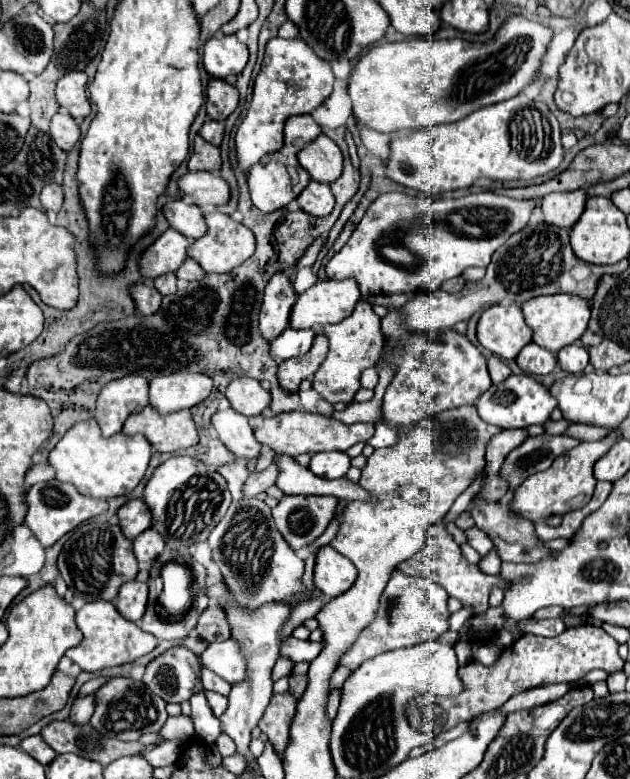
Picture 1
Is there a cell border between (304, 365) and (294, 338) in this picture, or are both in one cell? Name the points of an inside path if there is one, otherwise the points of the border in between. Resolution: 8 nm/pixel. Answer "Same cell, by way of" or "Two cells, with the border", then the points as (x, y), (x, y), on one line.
Two cells, with the border (282, 362), (286, 359), (300, 357), (300, 355), (308, 353), (314, 344), (318, 331)

